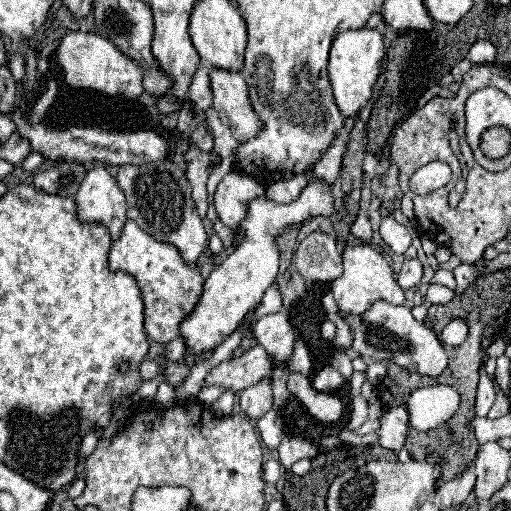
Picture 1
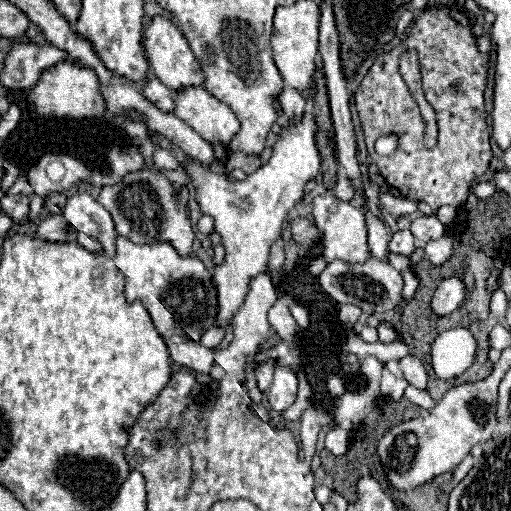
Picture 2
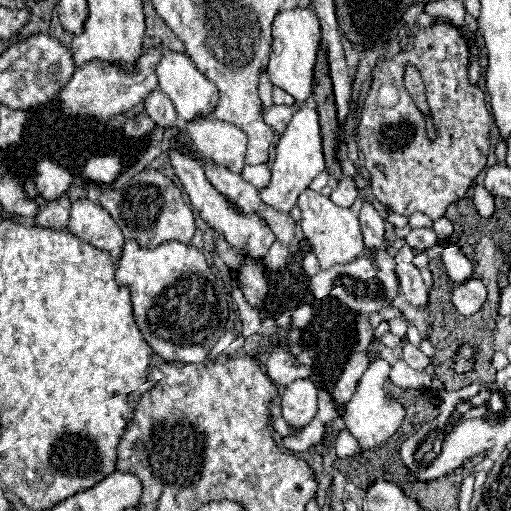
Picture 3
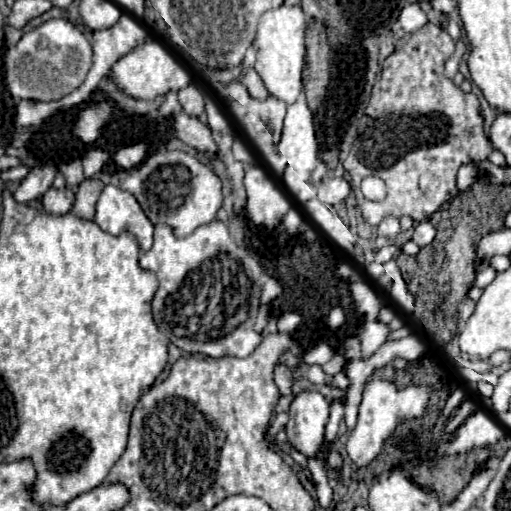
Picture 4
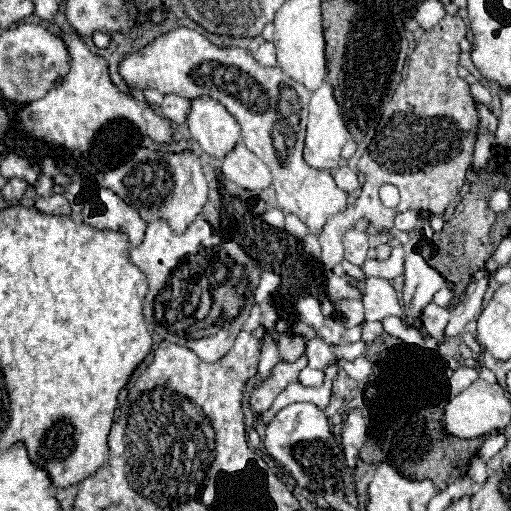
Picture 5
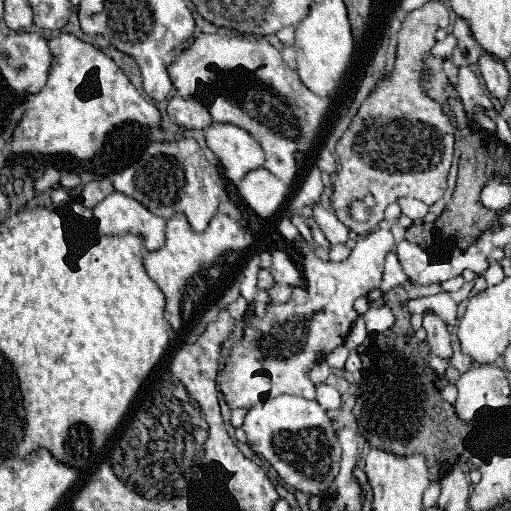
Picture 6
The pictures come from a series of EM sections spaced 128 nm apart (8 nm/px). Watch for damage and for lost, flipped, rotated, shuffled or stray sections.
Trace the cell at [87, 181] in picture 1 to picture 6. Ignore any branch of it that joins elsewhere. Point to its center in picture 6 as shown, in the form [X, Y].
[121, 214]

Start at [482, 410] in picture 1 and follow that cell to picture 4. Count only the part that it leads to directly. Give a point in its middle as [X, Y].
[501, 398]

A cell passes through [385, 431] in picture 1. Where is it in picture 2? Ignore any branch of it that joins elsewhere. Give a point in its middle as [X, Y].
[413, 371]

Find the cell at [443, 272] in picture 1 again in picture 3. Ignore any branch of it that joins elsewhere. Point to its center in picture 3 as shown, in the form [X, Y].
[420, 240]

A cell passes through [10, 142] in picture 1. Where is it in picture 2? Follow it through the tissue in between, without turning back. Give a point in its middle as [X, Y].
[18, 207]

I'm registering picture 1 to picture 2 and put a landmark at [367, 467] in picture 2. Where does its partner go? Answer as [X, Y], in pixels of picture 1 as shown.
[323, 496]

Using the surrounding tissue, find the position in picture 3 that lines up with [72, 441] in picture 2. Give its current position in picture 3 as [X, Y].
[71, 430]

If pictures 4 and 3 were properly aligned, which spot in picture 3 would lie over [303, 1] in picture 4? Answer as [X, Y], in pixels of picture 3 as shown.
[313, 0]

